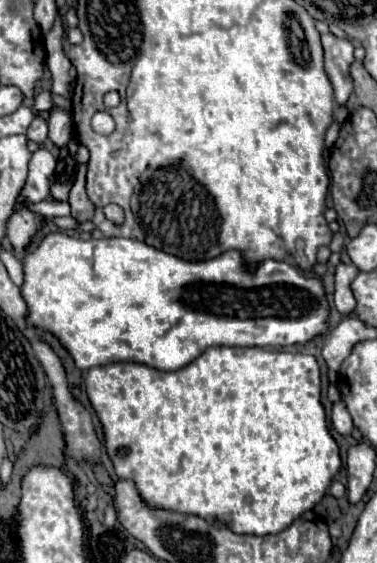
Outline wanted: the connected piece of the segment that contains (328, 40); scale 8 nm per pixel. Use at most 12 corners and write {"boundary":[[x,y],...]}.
{"boundary":[[323,33],[325,71],[335,89],[337,105],[353,93],[349,65],[353,45]]}

